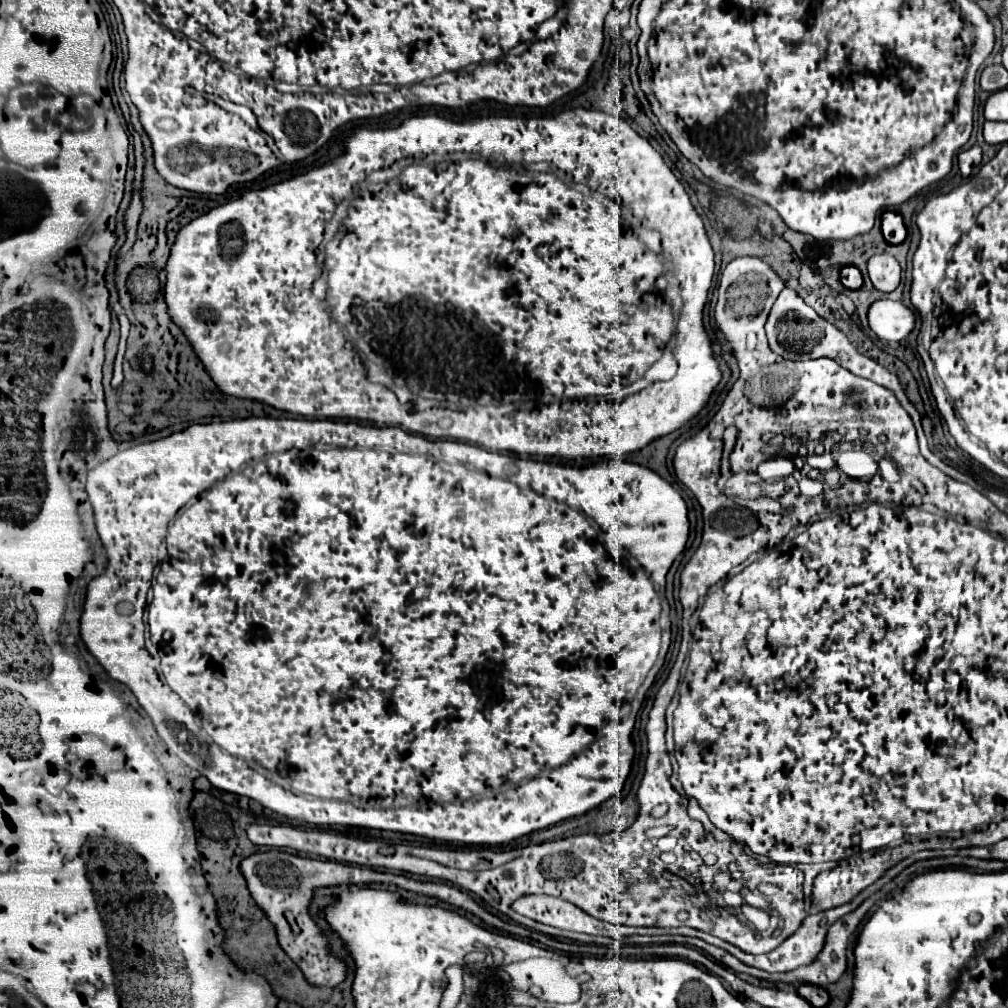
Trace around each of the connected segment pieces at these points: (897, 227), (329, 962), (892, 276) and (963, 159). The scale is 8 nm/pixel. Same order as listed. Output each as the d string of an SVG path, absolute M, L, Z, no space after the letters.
M898 212L882 214L882 234L888 244L900 244L906 238L906 226Z
M270 848L270 850L258 850L246 858L242 858L240 862L240 870L242 876L246 878L248 890L254 898L254 902L258 902L260 910L266 914L266 918L270 918L270 922L274 924L274 928L278 930L278 942L282 946L282 950L286 952L286 956L290 956L290 960L302 970L304 978L308 984L312 986L320 986L320 988L330 988L336 986L344 980L344 964L338 958L332 958L326 950L326 940L322 938L318 926L314 924L314 920L308 916L308 902L312 898L312 890L318 886L334 886L334 884L370 884L370 882L382 882L382 884L396 884L400 888L412 890L412 892L422 892L428 896L436 896L444 902L450 902L458 908L464 908L476 916L480 916L486 924L490 924L492 928L510 934L510 936L518 936L518 938L528 938L534 942L544 944L546 948L558 950L558 952L568 952L568 954L582 954L582 956L618 956L616 948L608 948L608 946L588 946L588 944L576 944L576 942L562 942L556 940L552 936L540 934L536 930L524 928L520 924L508 922L498 918L496 914L492 914L490 910L486 910L482 904L478 904L468 892L446 884L446 882L422 882L422 880L414 880L406 874L392 874L392 872L380 872L380 870L372 870L372 868L364 868L364 866L354 866L354 864L344 864L344 862L334 862L334 860L318 860L318 858L306 858L306 856L298 856L298 854L290 854L290 852L282 852L278 848Z
M888 252L874 254L868 260L868 276L876 290L892 292L900 284L900 264Z
M972 146L972 148L968 148L968 150L964 150L964 152L958 154L958 168L960 168L960 174L964 178L968 178L978 168L980 162L982 162L982 150L980 150L980 146Z

